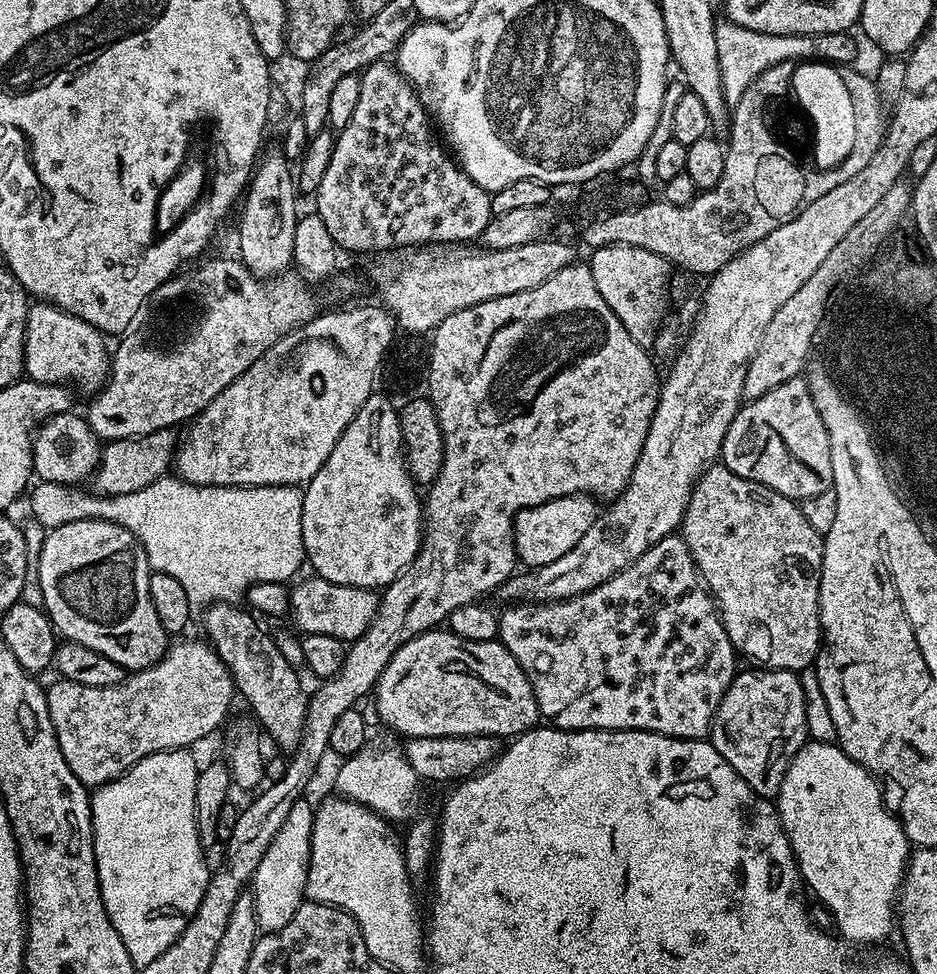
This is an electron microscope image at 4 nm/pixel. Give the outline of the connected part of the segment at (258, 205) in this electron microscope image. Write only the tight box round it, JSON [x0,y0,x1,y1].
[238,151,298,278]

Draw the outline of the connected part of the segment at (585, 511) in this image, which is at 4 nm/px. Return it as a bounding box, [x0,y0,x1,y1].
[514,494,598,569]

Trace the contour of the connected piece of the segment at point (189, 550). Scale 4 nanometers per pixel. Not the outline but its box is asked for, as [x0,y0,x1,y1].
[30,474,306,610]

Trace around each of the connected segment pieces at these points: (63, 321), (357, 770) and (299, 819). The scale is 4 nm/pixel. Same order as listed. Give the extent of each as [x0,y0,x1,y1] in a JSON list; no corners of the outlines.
[[24,302,110,393],[336,746,418,822],[263,798,314,926]]

